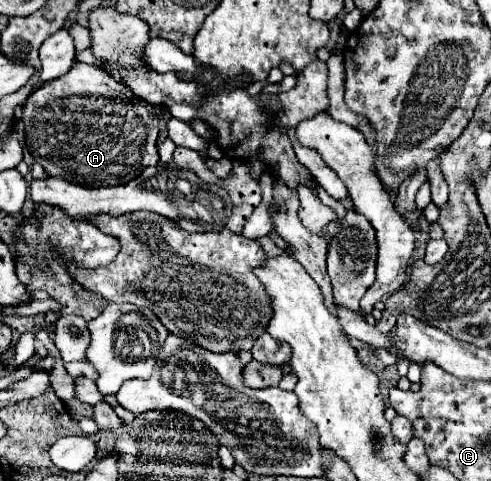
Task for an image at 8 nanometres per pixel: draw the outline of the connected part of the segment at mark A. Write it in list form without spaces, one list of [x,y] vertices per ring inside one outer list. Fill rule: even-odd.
[[[74,63],[74,67],[70,69],[68,75],[64,75],[64,77],[60,77],[60,79],[56,79],[56,81],[44,83],[44,87],[36,89],[36,91],[28,97],[28,101],[24,103],[24,117],[22,117],[22,121],[24,121],[24,125],[26,125],[26,147],[28,147],[30,155],[34,157],[34,161],[40,163],[40,165],[46,169],[48,175],[66,177],[70,183],[80,183],[80,185],[86,185],[86,187],[112,187],[112,185],[116,185],[116,183],[128,183],[128,181],[136,179],[146,167],[156,165],[156,163],[160,161],[160,157],[158,157],[158,145],[156,145],[160,129],[158,129],[158,117],[154,115],[152,105],[150,105],[150,103],[144,103],[142,99],[136,99],[136,97],[132,95],[132,91],[128,91],[122,83],[118,83],[118,81],[112,79],[106,71],[102,71],[100,67],[94,67],[94,65]],[[72,97],[100,97],[100,101],[86,101],[86,103],[80,101],[80,103],[78,103],[78,101],[72,101]],[[142,107],[144,107],[144,123],[134,123],[134,113],[136,113],[136,121],[138,121],[138,115],[142,115]],[[128,111],[130,111],[130,123],[124,123],[124,115],[126,115]]]

